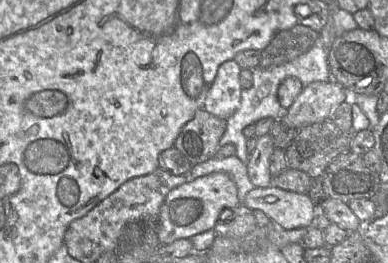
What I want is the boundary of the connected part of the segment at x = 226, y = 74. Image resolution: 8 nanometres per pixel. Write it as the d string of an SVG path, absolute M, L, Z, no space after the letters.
M235 60L223 62L206 96L204 109L219 118L227 120L241 103L241 67Z

